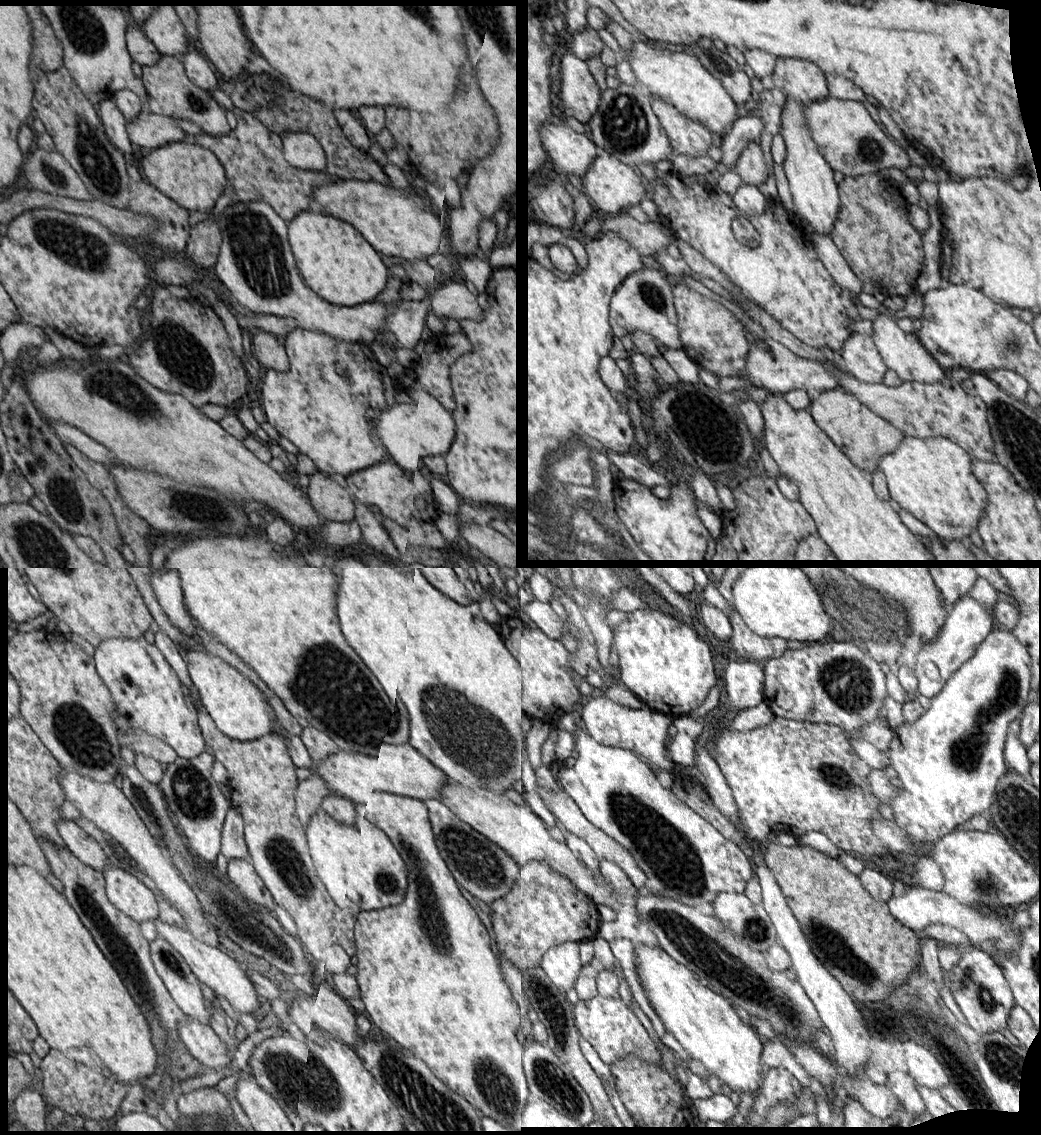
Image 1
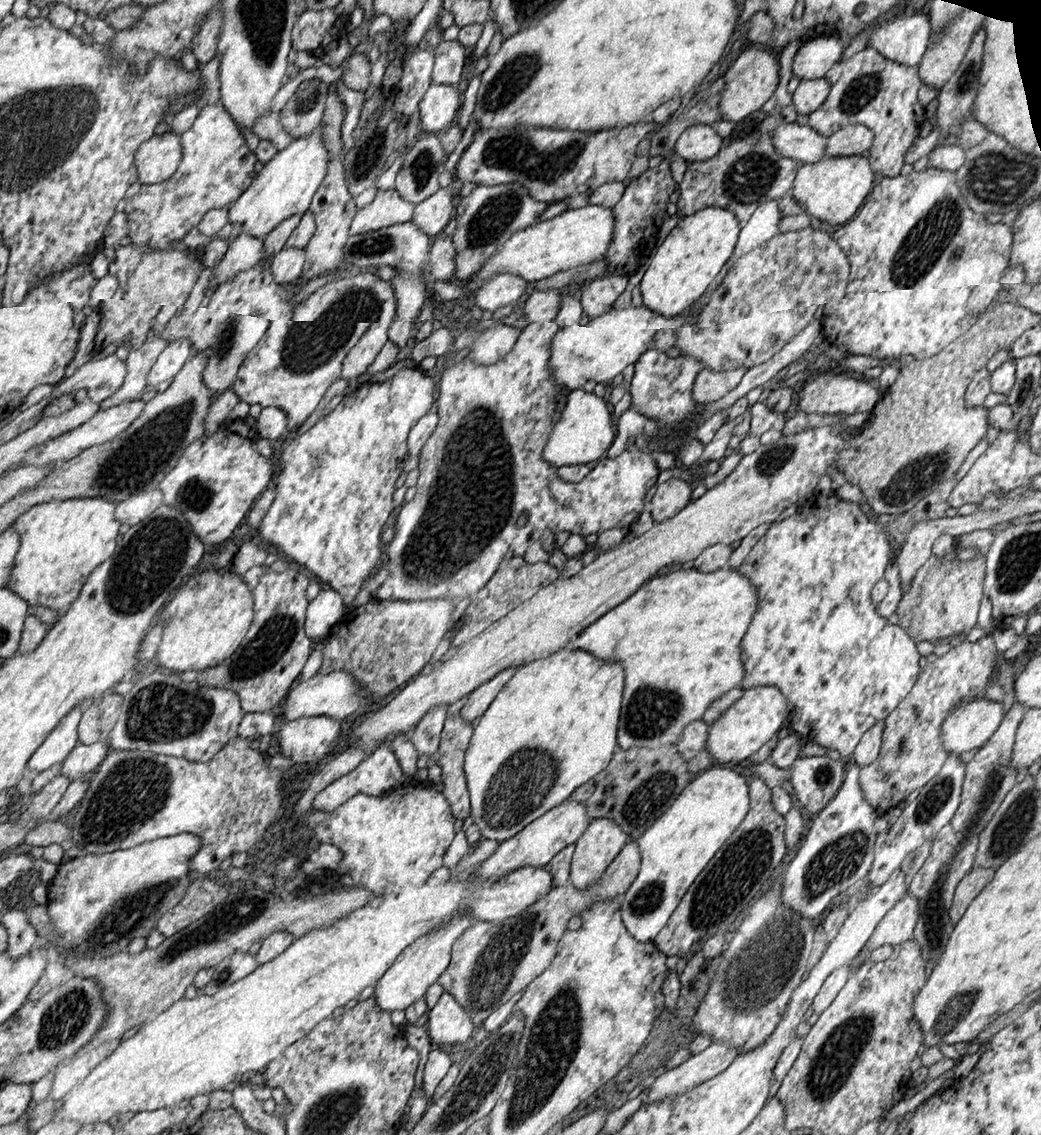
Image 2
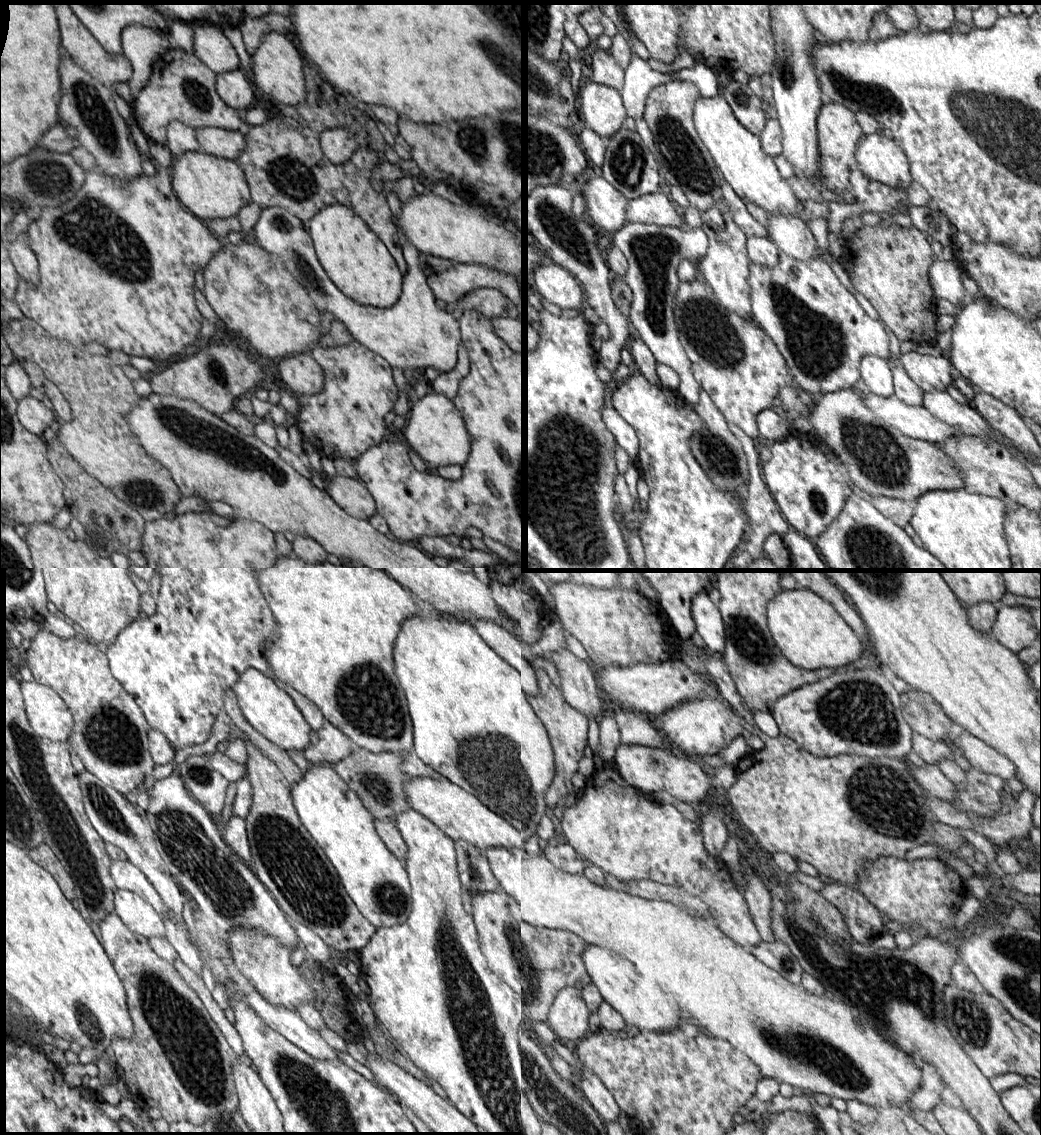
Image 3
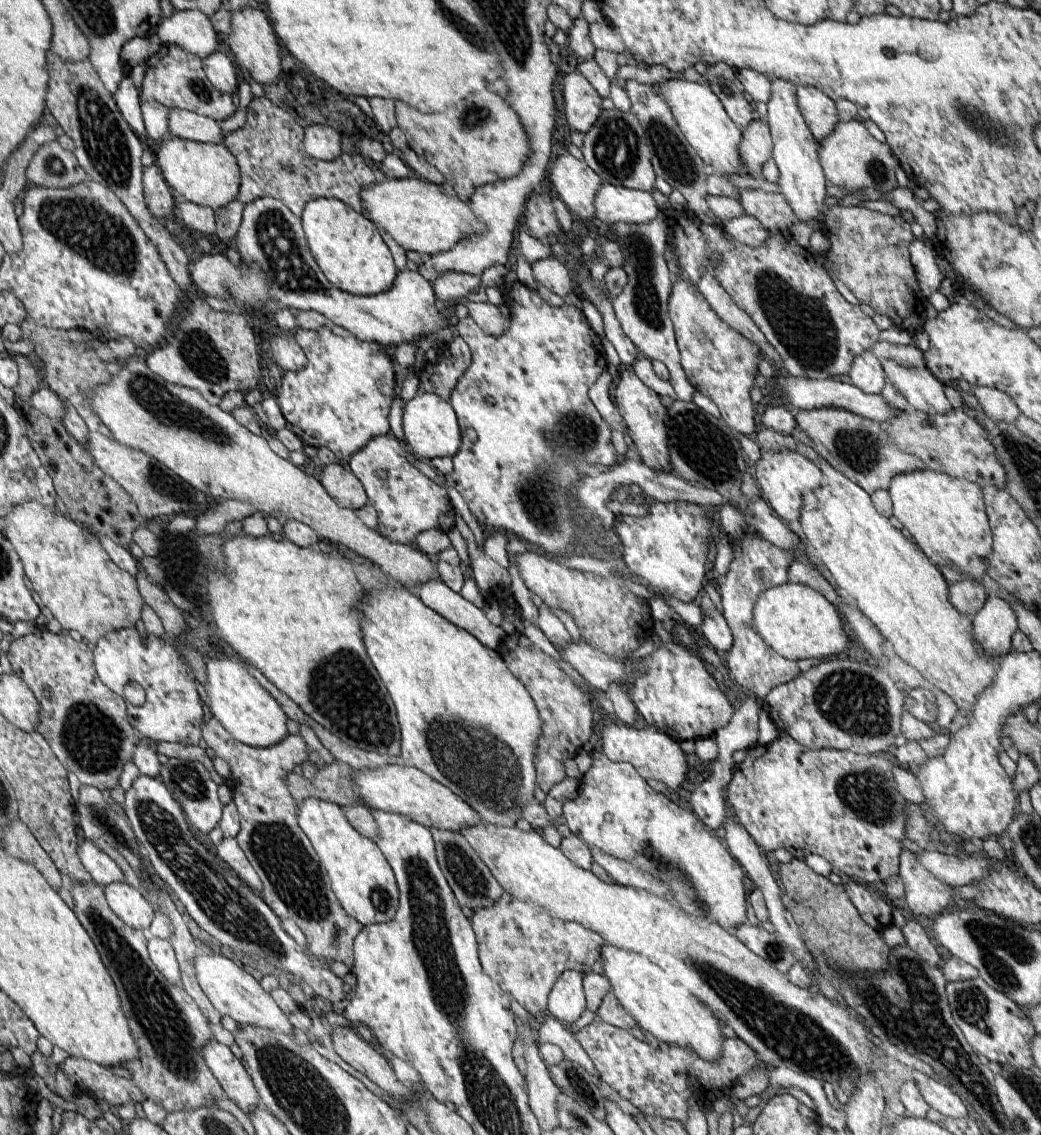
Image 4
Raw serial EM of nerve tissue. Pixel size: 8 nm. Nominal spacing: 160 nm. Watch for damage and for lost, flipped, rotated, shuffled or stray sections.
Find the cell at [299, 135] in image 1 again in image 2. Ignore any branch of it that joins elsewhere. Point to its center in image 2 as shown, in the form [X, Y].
[697, 144]

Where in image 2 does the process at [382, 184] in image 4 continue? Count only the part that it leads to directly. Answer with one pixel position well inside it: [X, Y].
[577, 238]

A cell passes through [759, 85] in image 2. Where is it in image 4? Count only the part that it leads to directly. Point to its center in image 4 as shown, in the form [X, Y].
[256, 46]

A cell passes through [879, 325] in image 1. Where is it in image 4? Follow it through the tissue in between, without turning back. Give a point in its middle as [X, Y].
[926, 392]

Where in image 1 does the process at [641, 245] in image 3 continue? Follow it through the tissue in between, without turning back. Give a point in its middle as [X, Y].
[645, 303]

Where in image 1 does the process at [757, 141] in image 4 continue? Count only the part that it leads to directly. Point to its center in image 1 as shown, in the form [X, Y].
[749, 130]

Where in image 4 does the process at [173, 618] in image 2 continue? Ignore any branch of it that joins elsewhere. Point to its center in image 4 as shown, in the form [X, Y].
[799, 622]

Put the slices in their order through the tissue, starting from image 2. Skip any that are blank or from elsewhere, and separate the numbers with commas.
2, 3, 4, 1

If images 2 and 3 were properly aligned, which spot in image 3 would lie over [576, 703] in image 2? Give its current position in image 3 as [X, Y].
[459, 700]

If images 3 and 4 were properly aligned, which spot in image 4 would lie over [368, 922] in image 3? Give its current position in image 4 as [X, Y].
[362, 925]

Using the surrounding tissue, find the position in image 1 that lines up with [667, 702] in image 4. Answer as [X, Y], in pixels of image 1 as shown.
[666, 686]

